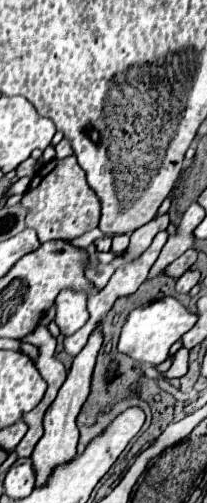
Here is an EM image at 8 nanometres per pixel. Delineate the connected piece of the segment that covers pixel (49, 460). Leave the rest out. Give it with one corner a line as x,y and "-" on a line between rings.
96,329
86,347
74,357
72,369
64,381
64,387
58,391
56,401
50,405
50,409
46,411
44,417
44,437
38,441
34,453
32,453
32,467
36,471
36,487
42,487
42,483
46,483
46,479
50,477
50,471
54,471
54,467
60,467
62,463
68,463
70,459
74,459
76,455
76,445
78,445
78,427
76,427
76,417
86,401
86,397
90,392
90,384
92,373
96,363
96,355
102,347
102,333
100,329

